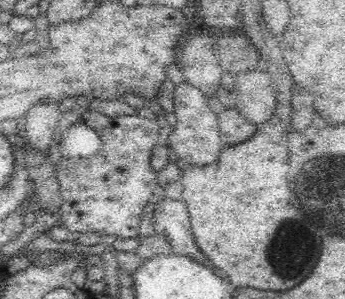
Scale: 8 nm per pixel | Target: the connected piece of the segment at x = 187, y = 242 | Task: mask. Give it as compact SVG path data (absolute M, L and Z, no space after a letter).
M166 196L164 200L148 209L151 212L150 215L153 220L155 233L162 236L173 247L174 254L188 256L200 263L211 265L210 260L206 259L206 255L202 253L202 250L198 249L194 241L189 211L182 200L176 200Z

